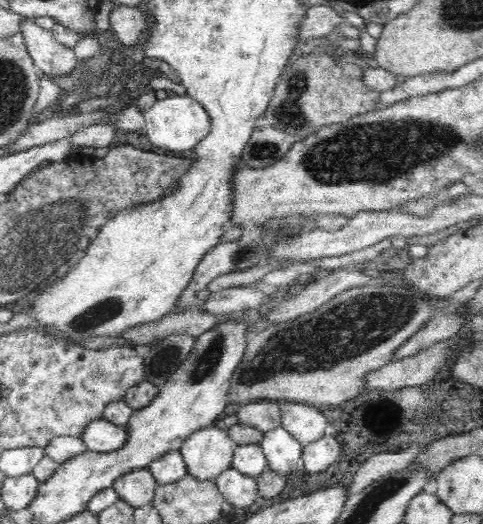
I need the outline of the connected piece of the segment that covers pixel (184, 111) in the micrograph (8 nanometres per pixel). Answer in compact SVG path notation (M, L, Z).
M186 95L166 96L165 99L158 99L148 110L144 112L146 124L143 134L150 138L152 144L166 148L167 151L190 150L203 138L208 136L212 128L212 121L209 120L206 109L196 99Z

